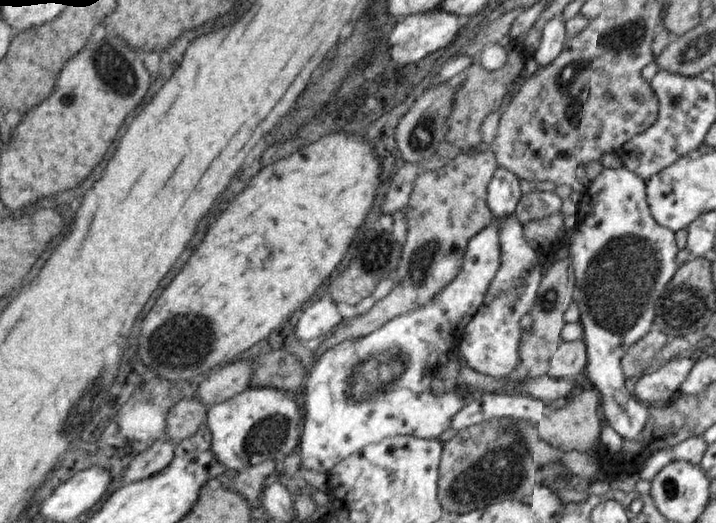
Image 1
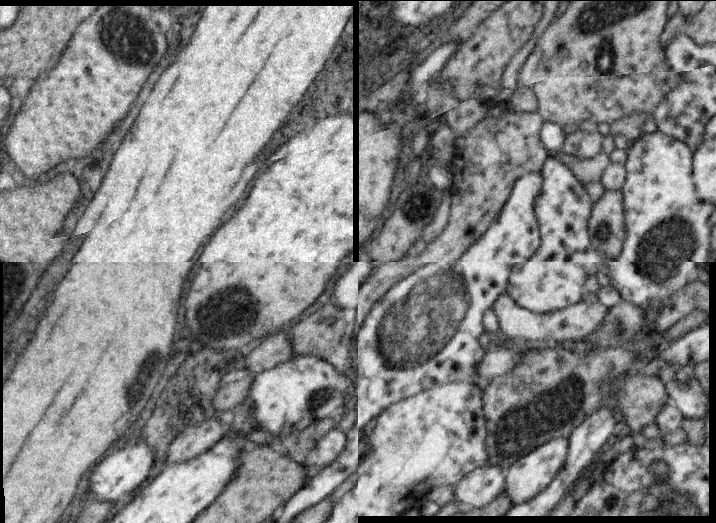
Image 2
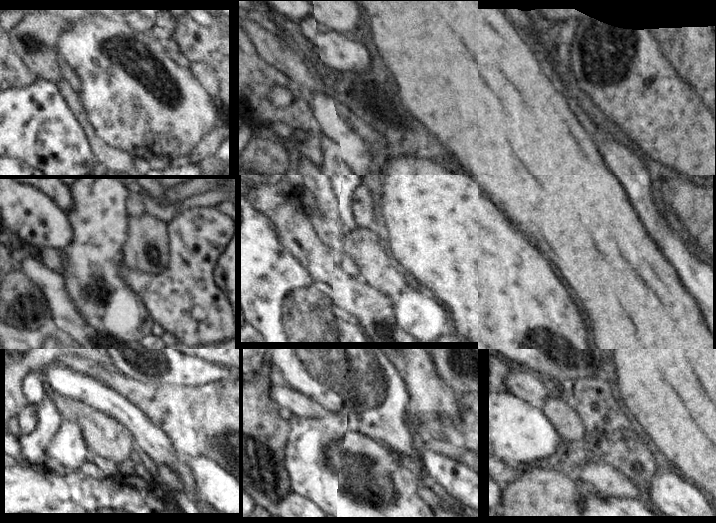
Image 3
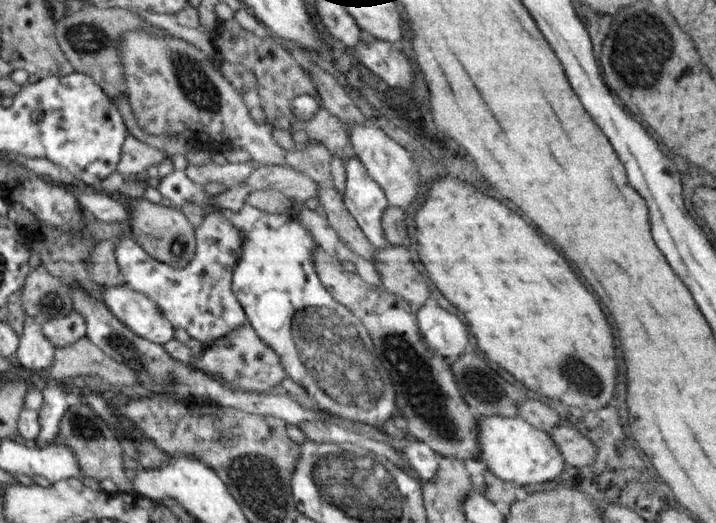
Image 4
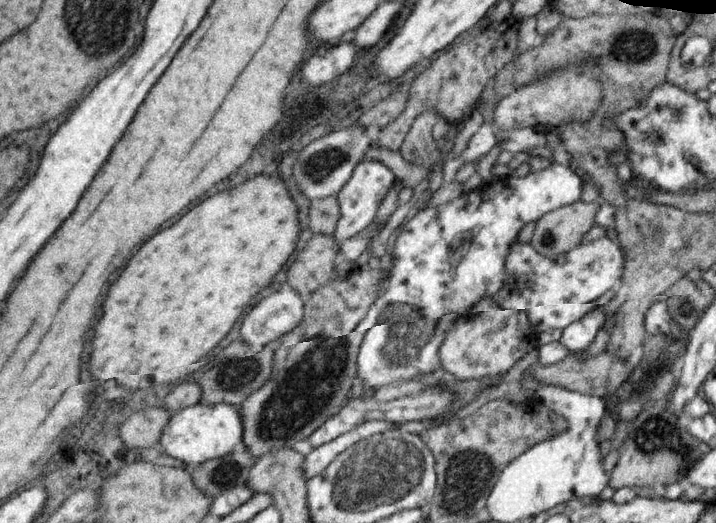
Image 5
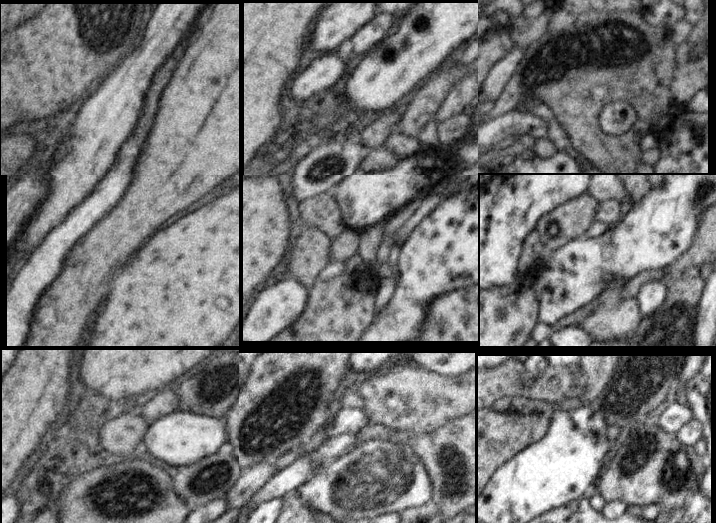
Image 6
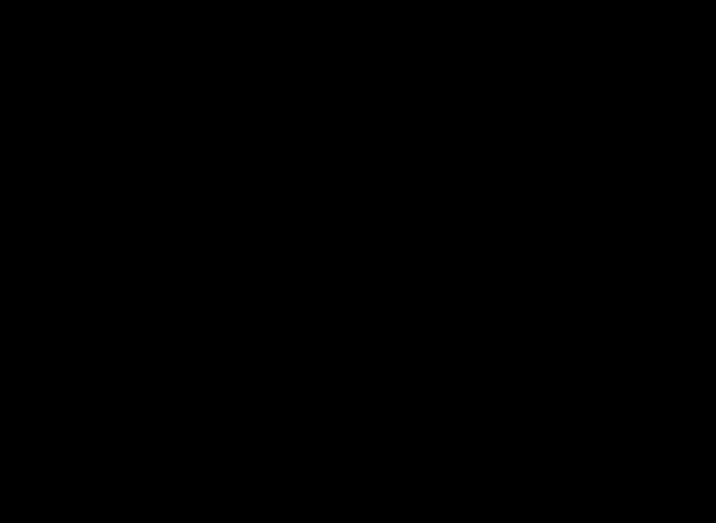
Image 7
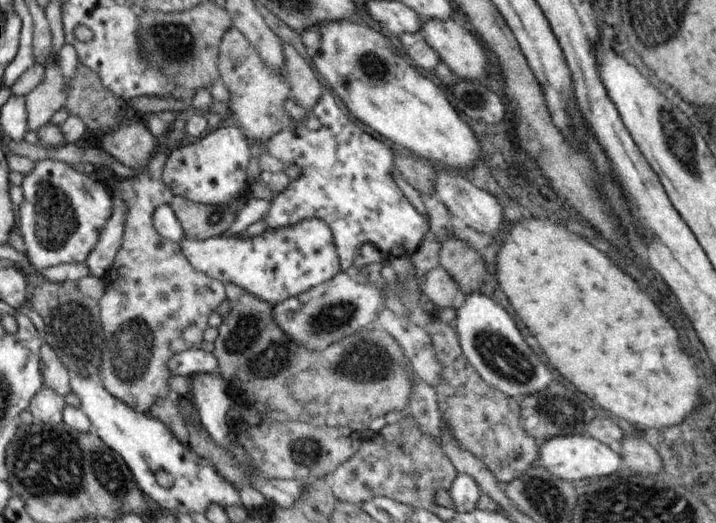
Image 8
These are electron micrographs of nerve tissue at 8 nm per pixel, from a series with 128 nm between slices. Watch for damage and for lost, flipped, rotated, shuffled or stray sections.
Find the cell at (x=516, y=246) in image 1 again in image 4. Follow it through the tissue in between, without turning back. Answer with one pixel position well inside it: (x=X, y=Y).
(x=198, y=300)

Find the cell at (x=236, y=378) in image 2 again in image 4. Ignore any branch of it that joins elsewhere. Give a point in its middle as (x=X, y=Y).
(x=574, y=451)

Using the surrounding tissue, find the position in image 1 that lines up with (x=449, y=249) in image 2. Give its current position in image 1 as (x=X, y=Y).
(x=400, y=295)

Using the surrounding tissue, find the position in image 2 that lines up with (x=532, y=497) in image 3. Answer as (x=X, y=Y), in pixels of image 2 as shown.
(x=255, y=471)

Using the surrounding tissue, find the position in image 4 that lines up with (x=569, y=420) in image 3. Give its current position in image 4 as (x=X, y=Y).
(x=566, y=442)

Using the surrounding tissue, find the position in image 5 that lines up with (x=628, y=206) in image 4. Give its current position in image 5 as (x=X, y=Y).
(x=102, y=181)

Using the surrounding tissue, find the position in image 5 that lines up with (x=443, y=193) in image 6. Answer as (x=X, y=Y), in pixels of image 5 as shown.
(x=431, y=203)

